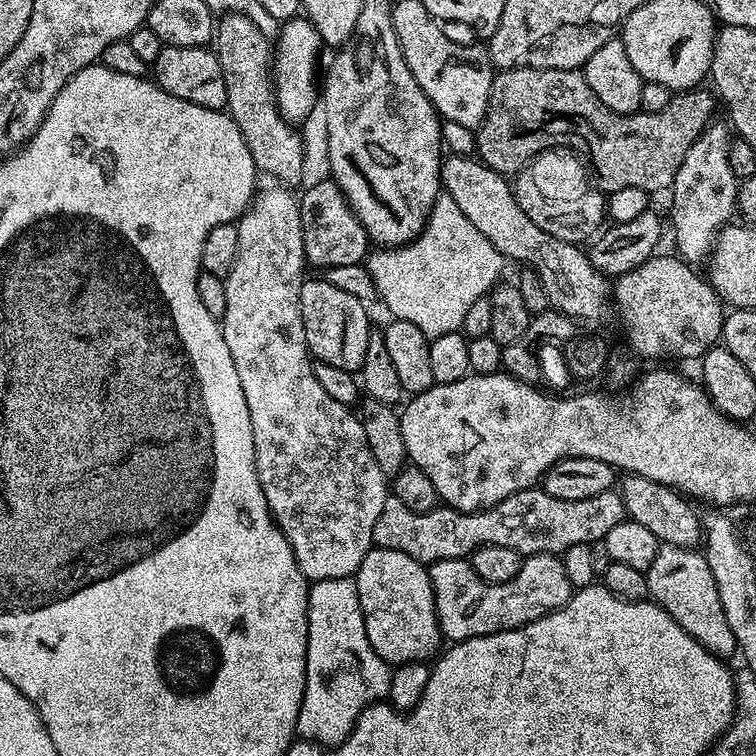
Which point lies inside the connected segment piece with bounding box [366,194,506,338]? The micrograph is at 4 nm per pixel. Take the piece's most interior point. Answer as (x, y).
(433, 280)

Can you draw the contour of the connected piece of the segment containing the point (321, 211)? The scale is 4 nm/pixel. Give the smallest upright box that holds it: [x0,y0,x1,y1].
[298,178,370,270]

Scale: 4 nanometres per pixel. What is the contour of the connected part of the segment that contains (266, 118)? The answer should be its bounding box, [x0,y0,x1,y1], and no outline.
[214,12,304,186]

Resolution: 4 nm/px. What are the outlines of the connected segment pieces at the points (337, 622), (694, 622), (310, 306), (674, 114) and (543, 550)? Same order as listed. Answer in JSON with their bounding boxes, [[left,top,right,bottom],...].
[[296,576,392,749],[646,545,737,658],[300,278,370,374],[475,68,718,194],[372,486,625,566]]

